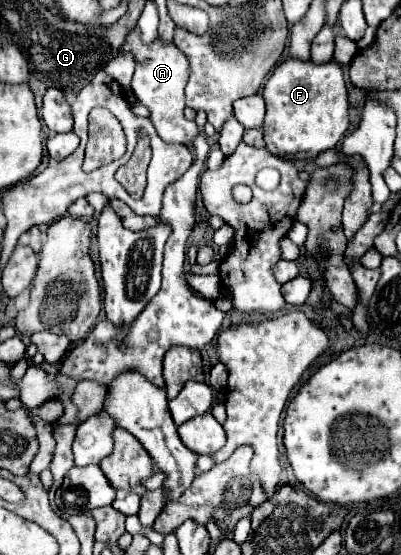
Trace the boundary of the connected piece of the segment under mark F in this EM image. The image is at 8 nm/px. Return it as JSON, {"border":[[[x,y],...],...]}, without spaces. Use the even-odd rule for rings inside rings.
{"border":[[[287,58],[265,82],[263,98],[267,102],[267,116],[263,124],[265,136],[269,136],[267,150],[273,154],[273,144],[281,148],[275,156],[285,158],[303,152],[305,158],[315,158],[319,152],[335,148],[349,128],[347,90],[343,72],[335,60],[315,64],[311,60]]]}

